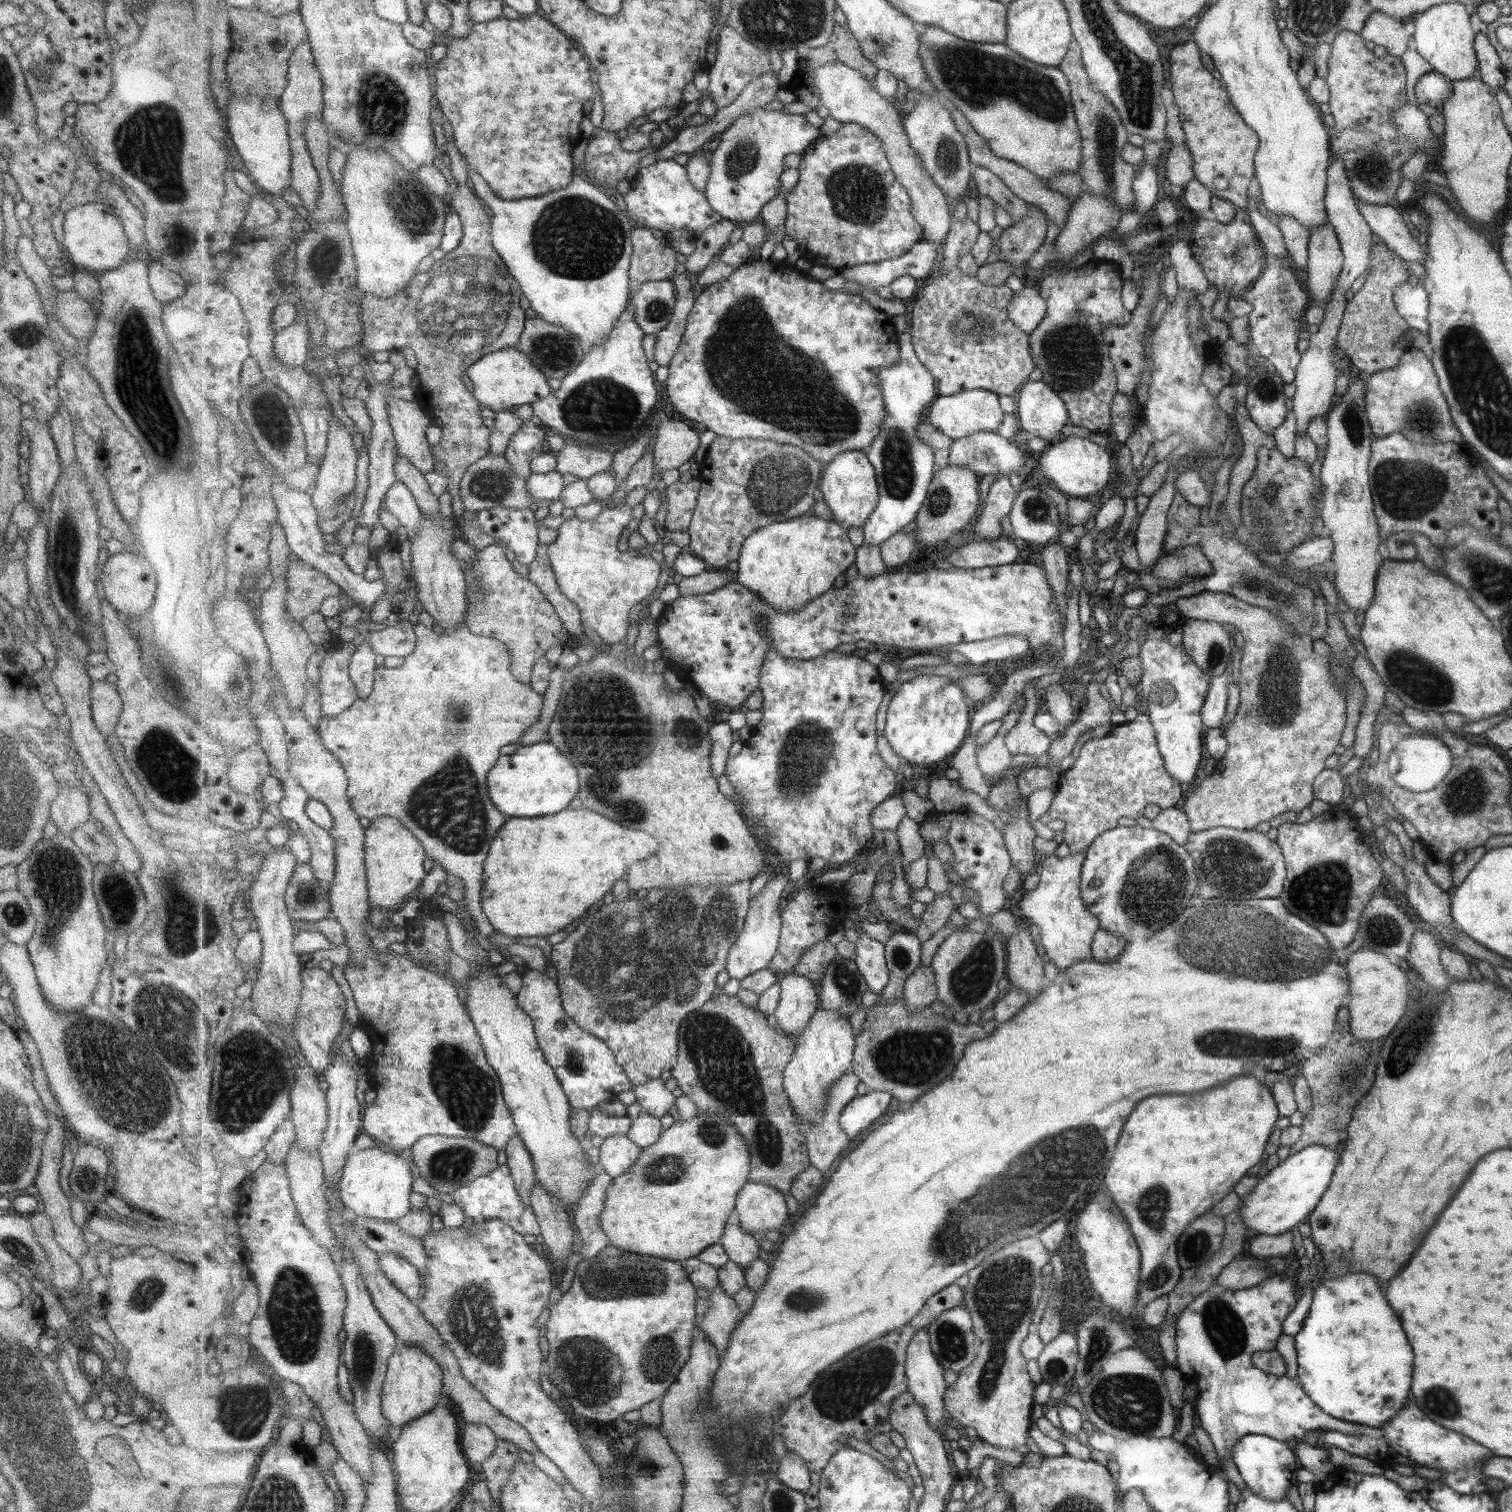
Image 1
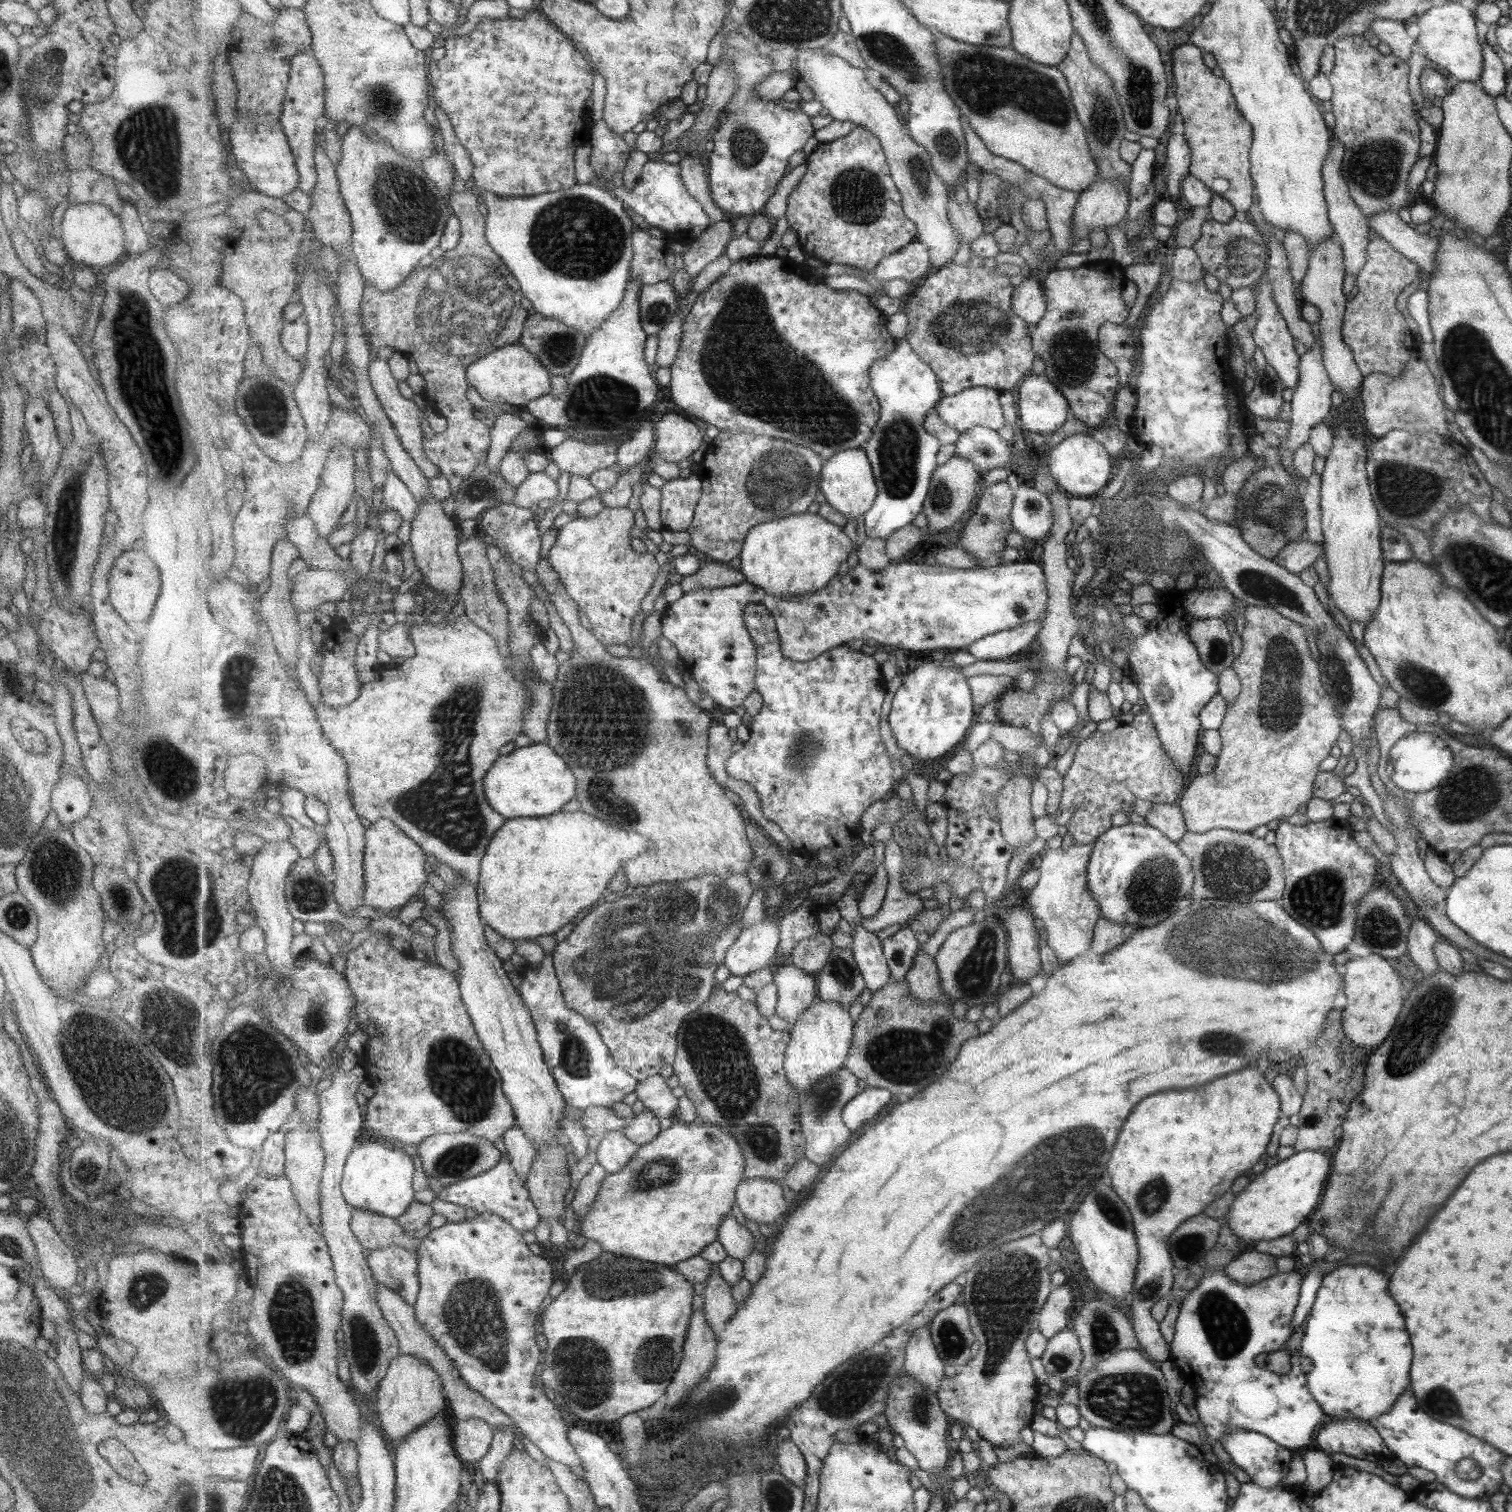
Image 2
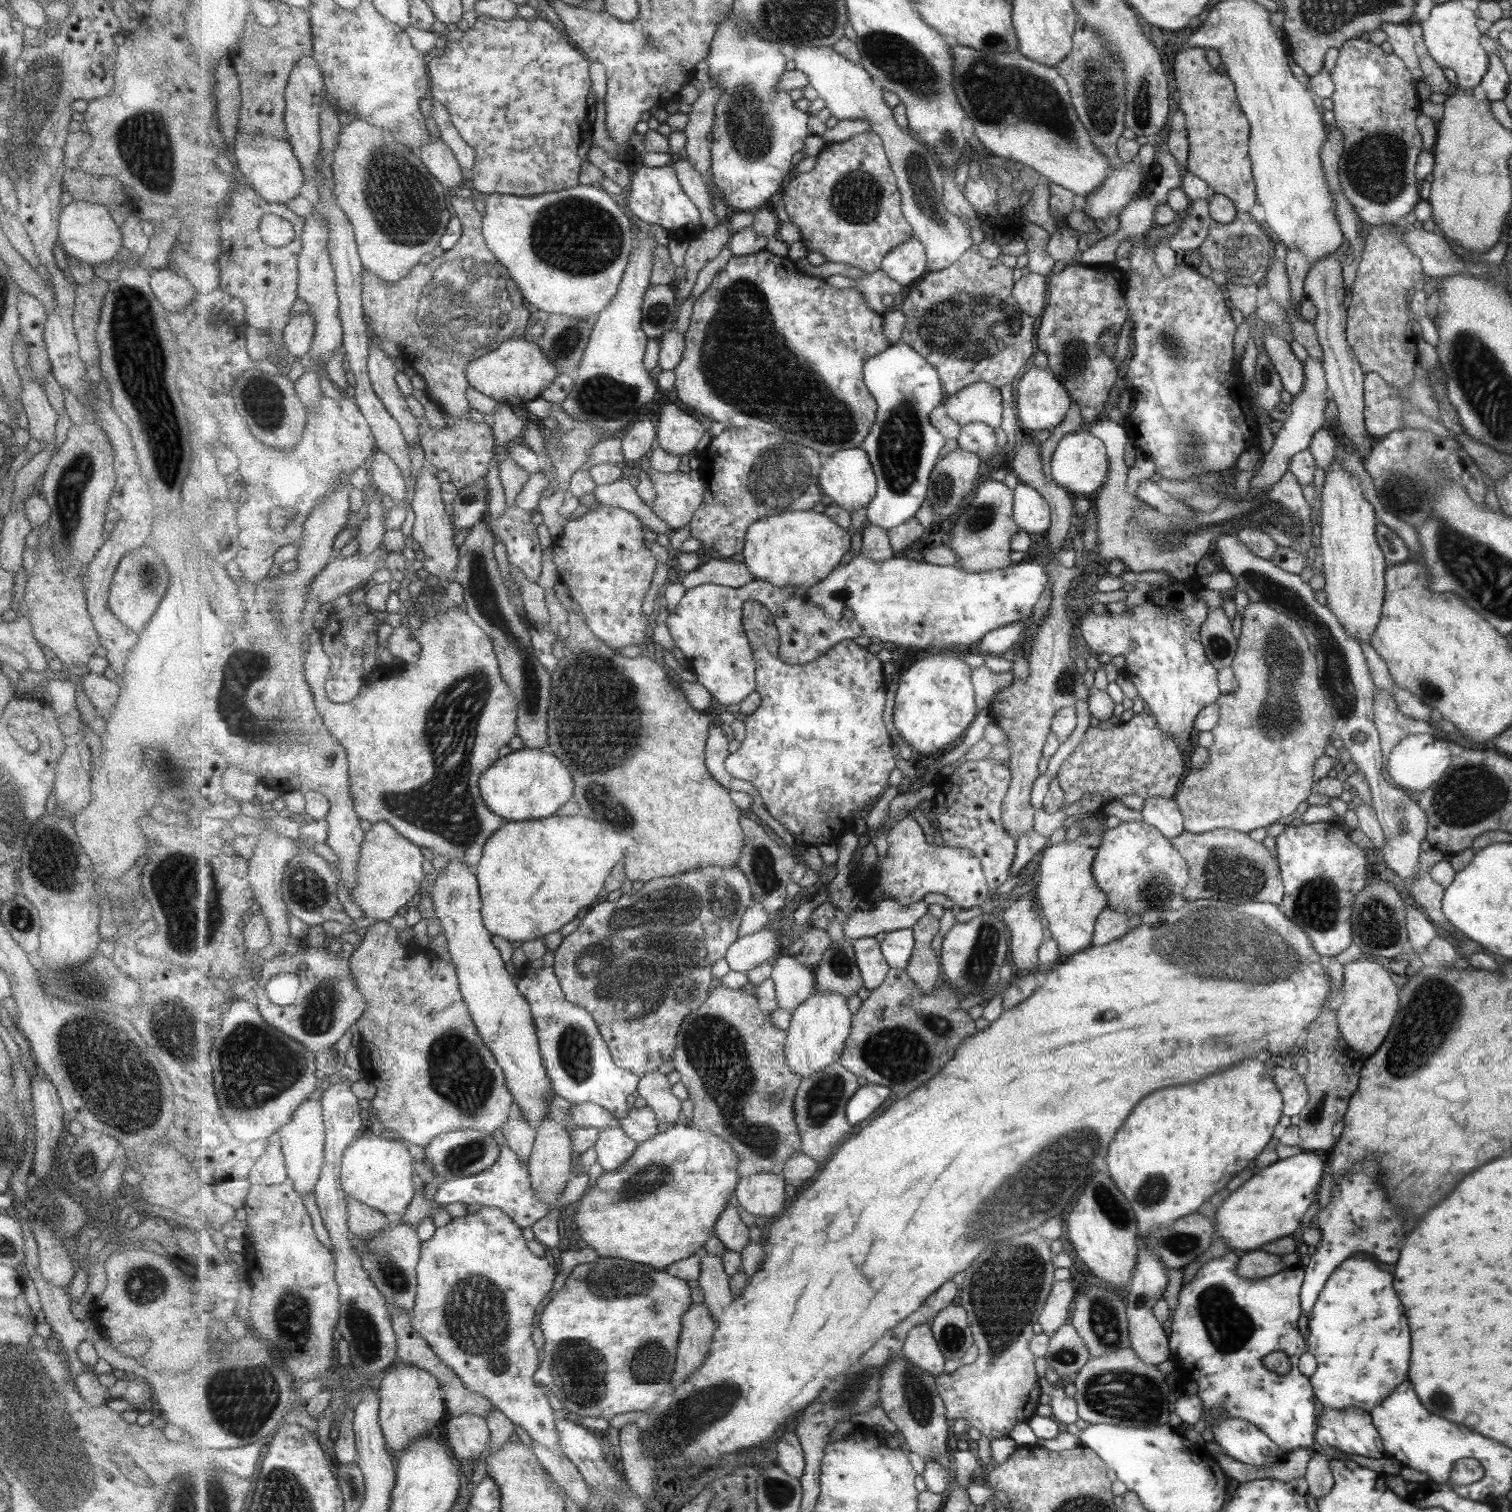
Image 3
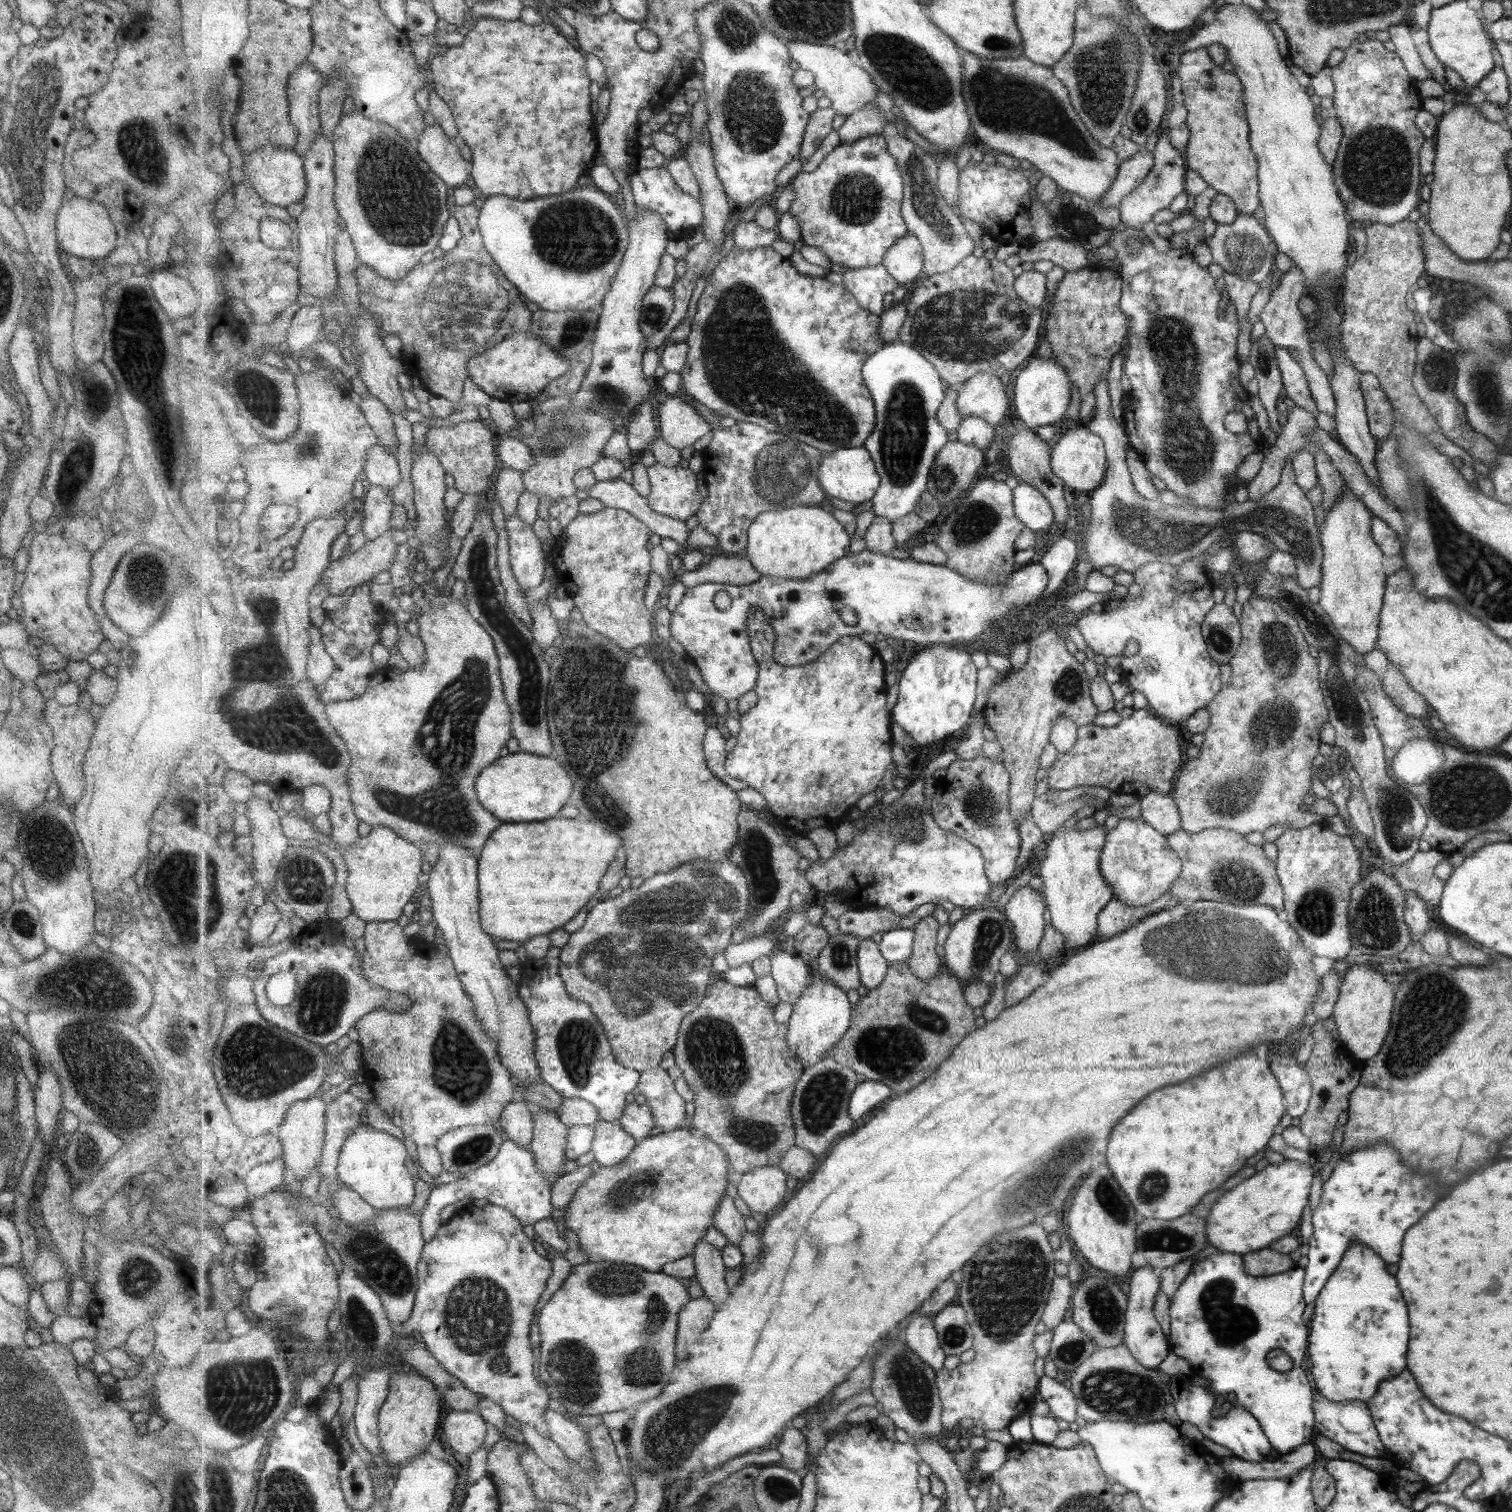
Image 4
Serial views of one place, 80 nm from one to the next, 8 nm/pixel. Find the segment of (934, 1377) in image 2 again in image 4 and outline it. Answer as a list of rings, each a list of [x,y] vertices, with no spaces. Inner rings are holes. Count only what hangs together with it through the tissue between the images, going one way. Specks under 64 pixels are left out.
[[[933,1315],[912,1320],[903,1334],[903,1339],[929,1366],[936,1371],[943,1369],[948,1354],[943,1350]]]

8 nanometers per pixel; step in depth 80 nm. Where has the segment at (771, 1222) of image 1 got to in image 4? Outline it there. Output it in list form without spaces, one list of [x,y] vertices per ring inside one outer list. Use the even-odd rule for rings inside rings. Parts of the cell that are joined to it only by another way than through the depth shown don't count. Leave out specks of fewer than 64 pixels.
[[[762,1166],[737,1178],[737,1196],[751,1211],[765,1216],[787,1198],[787,1173],[777,1166]]]

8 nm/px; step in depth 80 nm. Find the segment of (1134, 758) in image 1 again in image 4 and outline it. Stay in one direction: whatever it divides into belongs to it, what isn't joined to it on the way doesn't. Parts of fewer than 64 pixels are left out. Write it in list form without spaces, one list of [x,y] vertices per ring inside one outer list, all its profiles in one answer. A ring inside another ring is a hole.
[[[1148,708],[1133,709],[1129,717],[1121,719],[1113,726],[1099,726],[1092,722],[1078,726],[1076,730],[1076,741],[1073,746],[1059,756],[1051,767],[1046,769],[1046,794],[1053,789],[1062,791],[1081,792],[1092,790],[1097,786],[1107,788],[1111,792],[1121,792],[1142,798],[1149,793],[1169,795],[1174,786],[1173,780],[1181,768],[1181,750],[1177,743],[1177,728],[1165,723]]]

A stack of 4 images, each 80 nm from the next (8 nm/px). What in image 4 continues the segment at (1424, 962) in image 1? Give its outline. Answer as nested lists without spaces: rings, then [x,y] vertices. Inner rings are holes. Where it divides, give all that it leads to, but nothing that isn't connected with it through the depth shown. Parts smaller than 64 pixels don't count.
[[[1410,890],[1404,893],[1404,920],[1410,930],[1411,939],[1417,942],[1435,926],[1427,904]]]

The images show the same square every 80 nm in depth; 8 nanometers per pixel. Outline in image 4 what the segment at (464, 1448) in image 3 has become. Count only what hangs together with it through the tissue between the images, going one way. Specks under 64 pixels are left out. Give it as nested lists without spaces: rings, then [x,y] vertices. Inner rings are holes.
[[[453,1412],[445,1420],[445,1435],[447,1442],[470,1458],[475,1452],[479,1452],[485,1438],[487,1438],[487,1422],[479,1412]]]

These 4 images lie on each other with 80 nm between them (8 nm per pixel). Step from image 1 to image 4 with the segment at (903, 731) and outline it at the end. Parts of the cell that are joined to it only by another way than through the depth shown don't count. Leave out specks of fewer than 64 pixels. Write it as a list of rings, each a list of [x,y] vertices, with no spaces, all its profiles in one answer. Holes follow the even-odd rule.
[[[931,644],[923,648],[925,652],[919,652],[911,658],[897,682],[899,692],[897,704],[892,709],[892,718],[906,731],[911,743],[916,741],[921,746],[929,746],[933,742],[941,742],[973,722],[978,695],[979,669],[973,664],[969,652],[956,650],[952,645]]]

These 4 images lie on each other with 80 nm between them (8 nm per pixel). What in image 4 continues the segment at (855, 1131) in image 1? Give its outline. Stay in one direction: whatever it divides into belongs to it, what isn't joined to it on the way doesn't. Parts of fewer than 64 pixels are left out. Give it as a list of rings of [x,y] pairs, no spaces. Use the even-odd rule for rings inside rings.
[[[866,1079],[857,1086],[850,1101],[850,1115],[853,1120],[865,1118],[871,1110],[875,1110],[881,1102],[886,1103],[894,1091],[883,1082]]]

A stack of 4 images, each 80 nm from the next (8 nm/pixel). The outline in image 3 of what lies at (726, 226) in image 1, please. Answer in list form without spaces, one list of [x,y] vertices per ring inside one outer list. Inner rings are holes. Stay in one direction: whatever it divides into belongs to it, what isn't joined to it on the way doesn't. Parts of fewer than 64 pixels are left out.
[[[726,221],[715,228],[704,230],[696,238],[690,239],[689,247],[684,257],[686,266],[685,280],[676,283],[678,309],[681,302],[689,298],[699,272],[707,266],[707,262],[715,260],[721,250],[725,250],[730,244],[733,231],[729,230]]]

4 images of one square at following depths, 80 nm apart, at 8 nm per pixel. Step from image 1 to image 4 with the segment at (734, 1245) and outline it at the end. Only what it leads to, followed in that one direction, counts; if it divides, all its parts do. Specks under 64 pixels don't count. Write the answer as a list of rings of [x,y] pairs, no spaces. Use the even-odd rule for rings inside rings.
[[[725,1195],[716,1212],[714,1225],[727,1237],[728,1244],[740,1246],[740,1242],[747,1233],[747,1226],[745,1226],[745,1216],[737,1210],[735,1202],[736,1199]]]

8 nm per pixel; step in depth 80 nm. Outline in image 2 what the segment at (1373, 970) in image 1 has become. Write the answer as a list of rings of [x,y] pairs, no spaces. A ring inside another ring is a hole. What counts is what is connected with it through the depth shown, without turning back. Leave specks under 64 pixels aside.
[[[1377,954],[1350,959],[1342,969],[1343,990],[1347,996],[1347,1005],[1343,1010],[1343,1018],[1341,1018],[1344,1034],[1348,1038],[1353,1038],[1357,1046],[1377,1046],[1379,1042],[1383,1042],[1383,1038],[1393,1028],[1395,1018],[1401,1010],[1401,1004],[1404,1004],[1399,974]]]

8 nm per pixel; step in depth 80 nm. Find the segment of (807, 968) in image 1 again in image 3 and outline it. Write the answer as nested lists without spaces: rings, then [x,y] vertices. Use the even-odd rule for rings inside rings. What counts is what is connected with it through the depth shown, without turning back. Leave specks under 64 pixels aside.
[[[812,927],[803,936],[793,941],[787,953],[799,960],[803,966],[815,969],[819,967],[823,956],[833,943],[827,930]]]

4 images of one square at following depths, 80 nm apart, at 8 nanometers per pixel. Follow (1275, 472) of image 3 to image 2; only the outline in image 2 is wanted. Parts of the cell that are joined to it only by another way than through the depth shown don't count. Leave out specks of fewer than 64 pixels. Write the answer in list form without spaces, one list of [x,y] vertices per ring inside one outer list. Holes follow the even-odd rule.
[[[1319,338],[1299,358],[1299,380],[1295,385],[1290,400],[1291,416],[1287,440],[1282,446],[1285,450],[1294,451],[1300,444],[1308,442],[1308,434],[1313,425],[1323,422],[1331,410],[1332,382],[1323,366],[1322,346]]]

